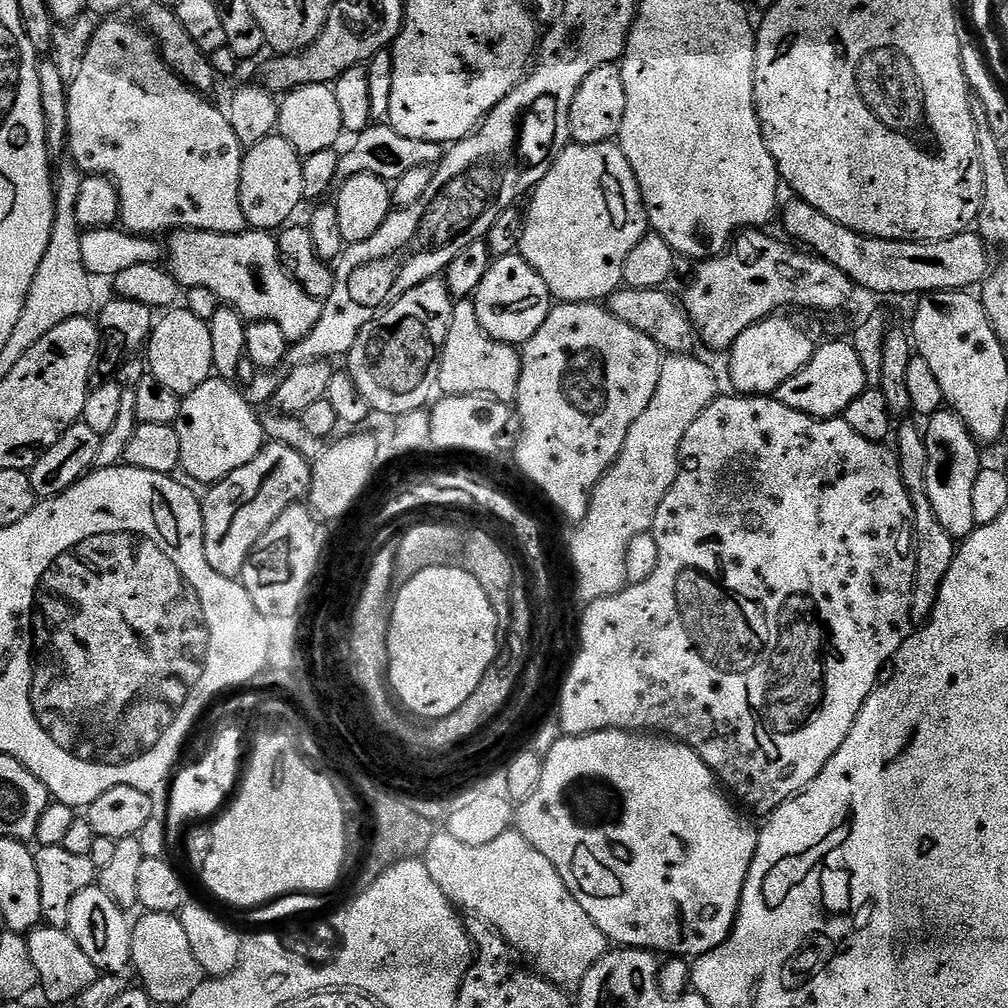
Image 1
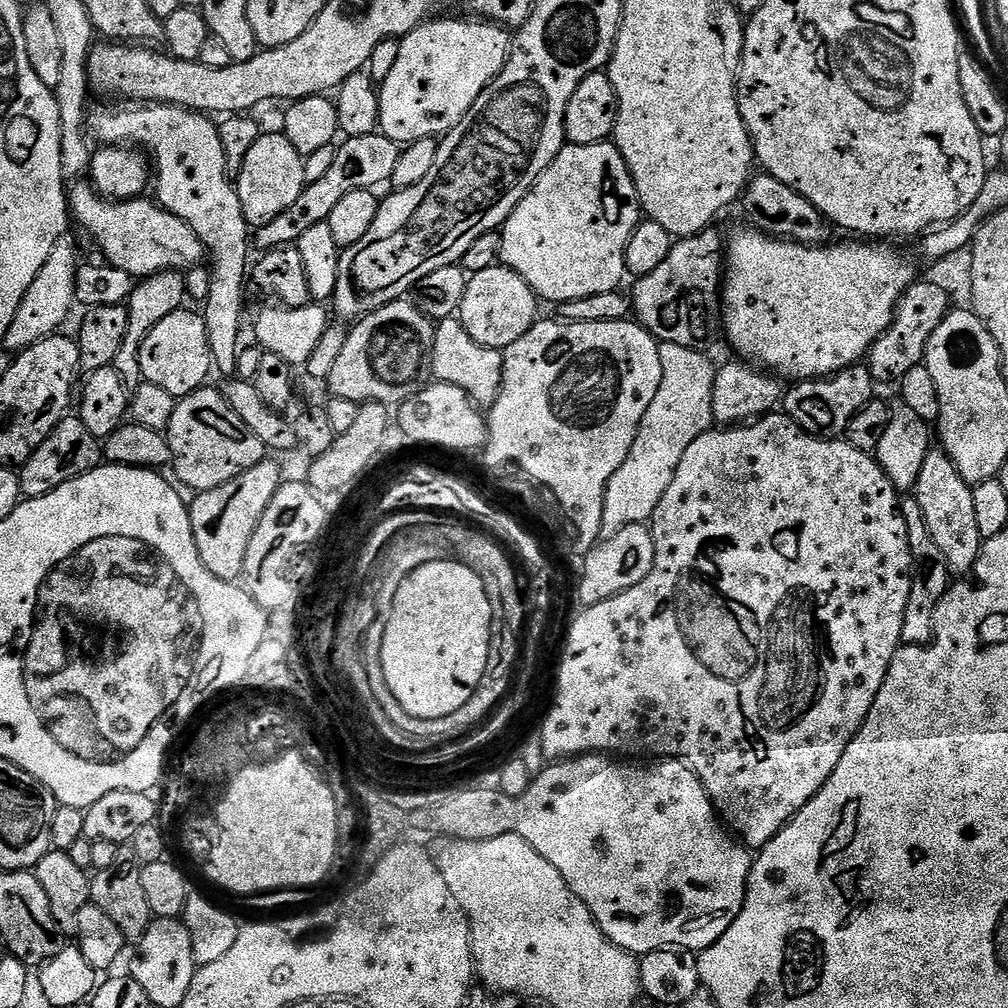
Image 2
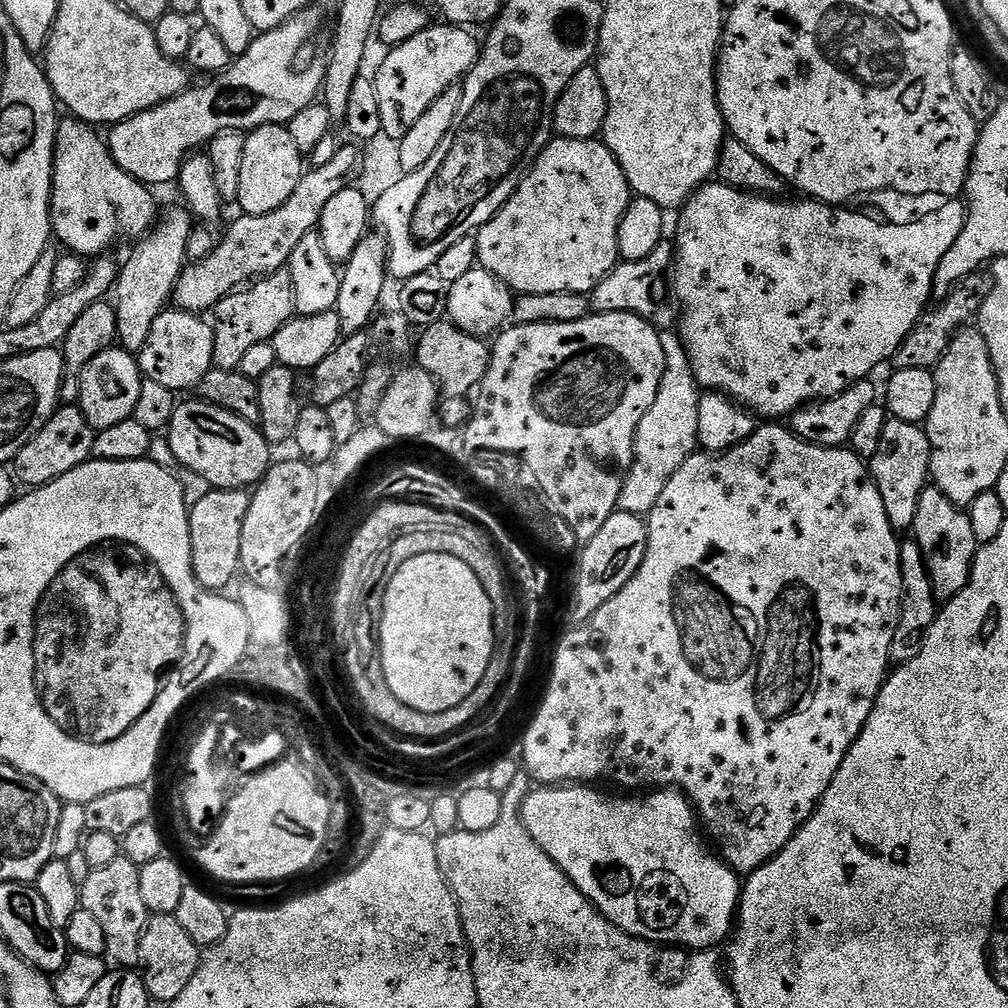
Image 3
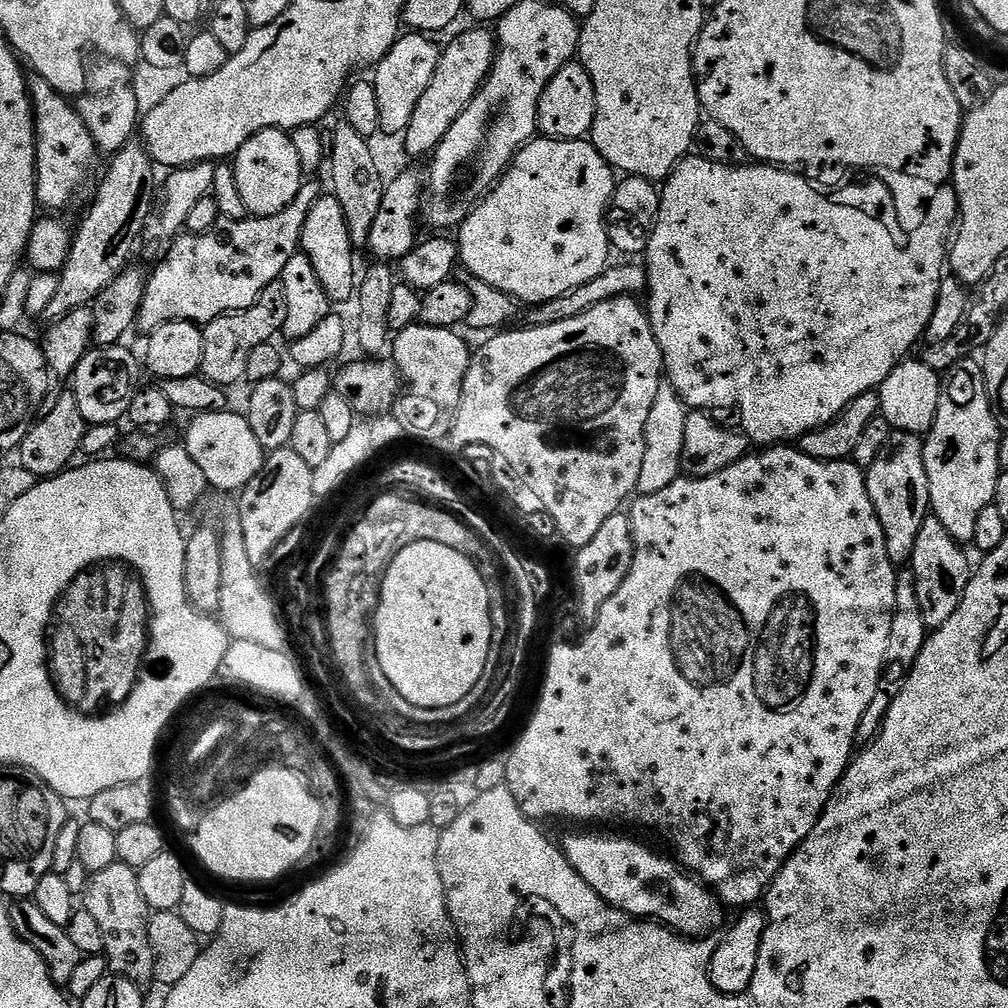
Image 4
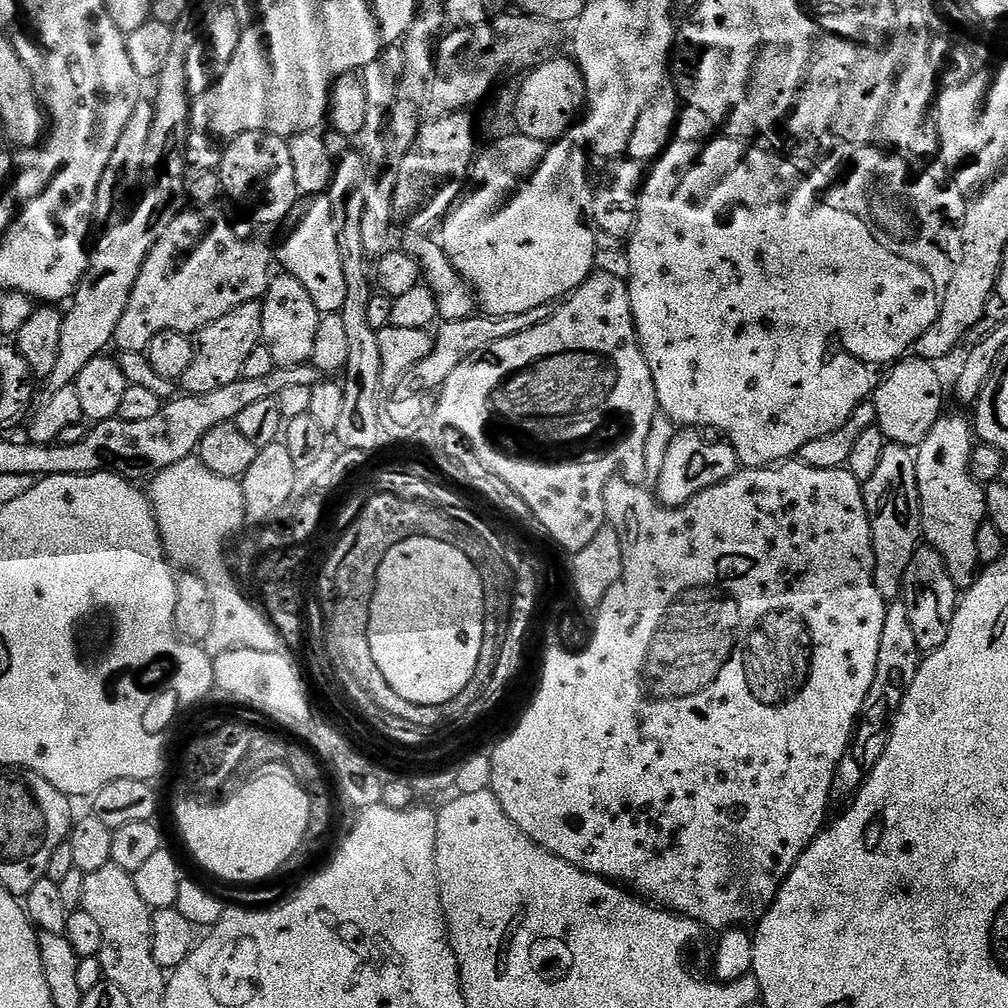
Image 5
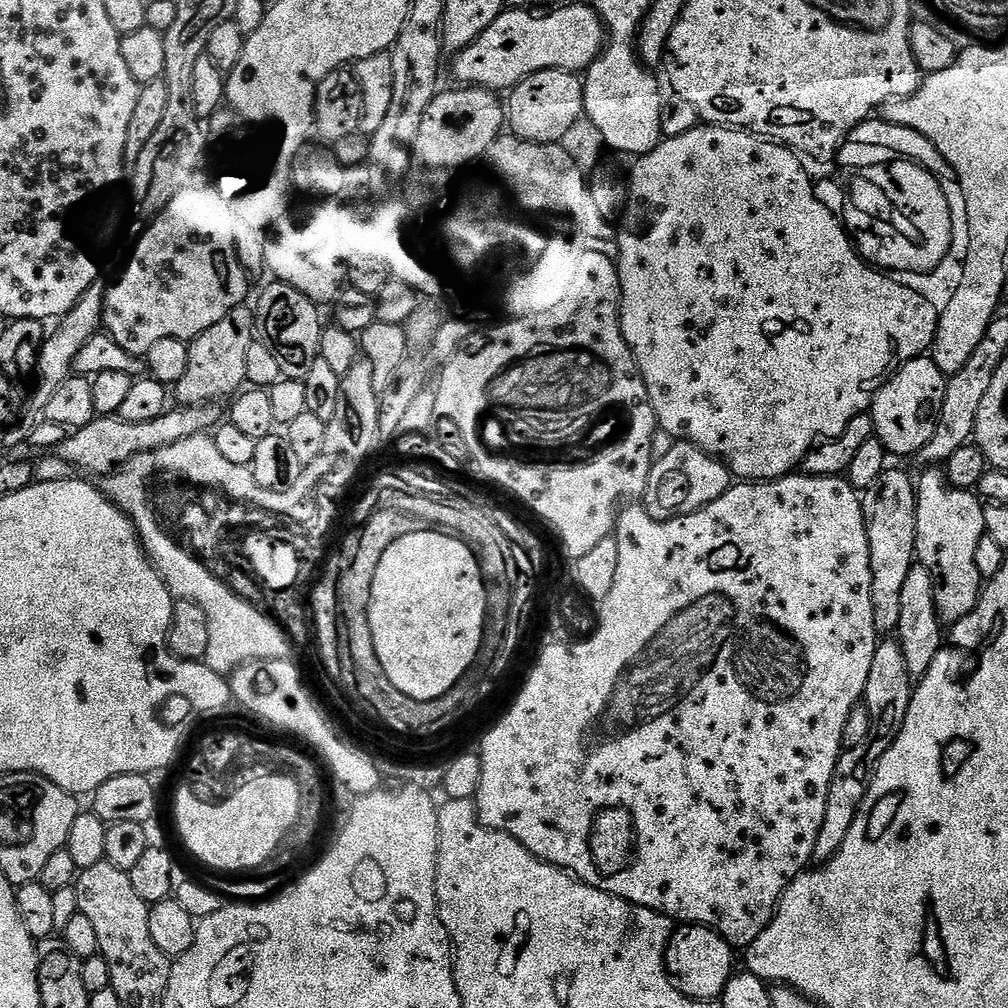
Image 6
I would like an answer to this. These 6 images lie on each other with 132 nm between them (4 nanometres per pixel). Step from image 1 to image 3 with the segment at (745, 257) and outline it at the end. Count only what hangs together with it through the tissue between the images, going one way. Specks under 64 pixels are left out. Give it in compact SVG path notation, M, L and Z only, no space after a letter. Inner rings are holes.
M661 242L654 251L641 260L617 263L594 286L590 294L590 308L598 312L629 312L660 330L668 330L677 323L678 312L670 295L670 269L674 264L674 248L671 243Z

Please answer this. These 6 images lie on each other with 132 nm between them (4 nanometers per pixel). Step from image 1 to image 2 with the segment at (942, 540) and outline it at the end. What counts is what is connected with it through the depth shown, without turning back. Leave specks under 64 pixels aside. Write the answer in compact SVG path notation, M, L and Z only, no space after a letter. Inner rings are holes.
M904 498L900 501L900 512L904 515L906 530L910 538L910 554L914 571L910 586L910 602L906 602L906 618L902 618L902 641L908 646L923 646L931 644L936 635L936 611L938 602L947 594L950 587L950 573L946 558L942 558L942 550L934 542L930 529L922 518L922 506L914 498Z

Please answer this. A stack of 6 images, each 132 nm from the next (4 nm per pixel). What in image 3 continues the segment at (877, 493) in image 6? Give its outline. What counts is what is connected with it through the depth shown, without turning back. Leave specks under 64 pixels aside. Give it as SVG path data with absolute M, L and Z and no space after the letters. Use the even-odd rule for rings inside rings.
M889 419L882 434L882 446L878 446L878 454L874 454L870 462L870 471L882 494L886 518L890 518L897 533L907 533L912 527L914 514L918 514L918 498L924 493L930 480L931 463L932 444L928 441L927 431L919 424Z

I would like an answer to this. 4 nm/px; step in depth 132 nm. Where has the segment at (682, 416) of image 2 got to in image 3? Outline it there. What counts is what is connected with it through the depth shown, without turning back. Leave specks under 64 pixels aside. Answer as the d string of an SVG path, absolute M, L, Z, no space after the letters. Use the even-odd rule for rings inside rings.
M664 330L660 332L660 341L664 355L664 373L658 398L654 398L654 406L646 410L646 418L642 418L636 431L636 449L632 455L632 464L624 474L618 505L619 511L641 518L647 517L654 502L658 502L662 490L666 490L666 482L674 478L682 462L693 456L698 448L696 439L701 389L696 377L692 375L692 367L679 335L675 331Z

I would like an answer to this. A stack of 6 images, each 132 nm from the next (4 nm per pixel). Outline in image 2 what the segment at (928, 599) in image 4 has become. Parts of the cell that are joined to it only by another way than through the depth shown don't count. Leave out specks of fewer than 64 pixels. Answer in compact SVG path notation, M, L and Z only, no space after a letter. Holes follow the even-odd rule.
M929 450L926 462L922 462L922 474L914 489L914 499L922 506L922 518L930 529L942 558L946 558L949 573L956 578L973 571L976 559L980 557L982 537L978 534L978 521L974 515L973 485L967 484L958 474L958 466L943 450Z

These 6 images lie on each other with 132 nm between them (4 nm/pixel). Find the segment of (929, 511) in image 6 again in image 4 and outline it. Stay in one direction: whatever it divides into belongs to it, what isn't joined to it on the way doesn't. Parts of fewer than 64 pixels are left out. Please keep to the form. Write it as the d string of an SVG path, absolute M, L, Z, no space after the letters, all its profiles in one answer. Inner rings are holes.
M969 358L958 362L953 368L948 369L943 373L942 383L940 386L940 397L938 398L938 414L934 418L934 426L928 433L924 440L924 465L926 466L926 474L928 475L928 489L930 490L930 498L928 499L930 505L931 515L938 518L938 522L942 522L942 526L946 526L946 530L950 530L950 534L962 546L972 544L974 538L974 525L978 523L978 514L982 510L986 510L986 506L990 506L994 498L994 486L998 486L998 478L1001 474L1000 459L998 458L998 446L1000 445L1000 438L1002 435L1001 421L996 419L992 413L992 400L988 396L988 387L986 386L986 378L984 377L984 370L981 361L976 358Z

